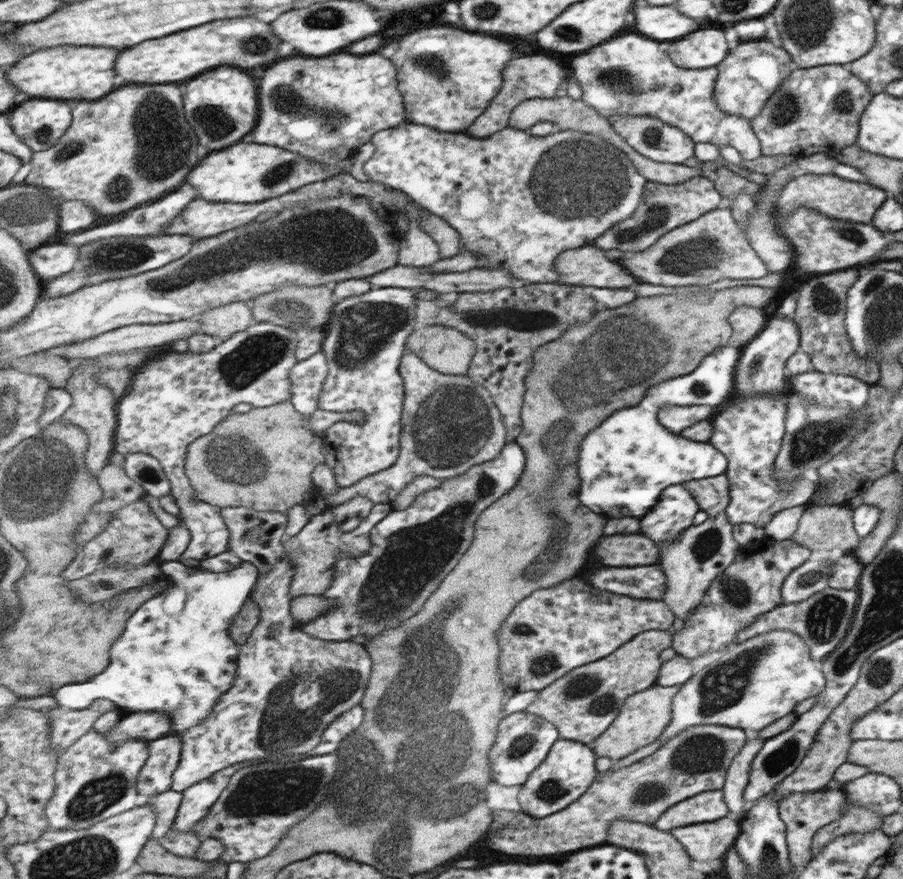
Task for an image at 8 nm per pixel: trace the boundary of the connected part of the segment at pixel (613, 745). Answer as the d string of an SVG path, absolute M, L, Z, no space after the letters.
M658 684L637 692L636 696L632 696L632 700L628 700L628 708L619 712L620 720L616 720L616 724L612 724L612 728L608 732L604 731L604 736L600 736L600 740L596 740L596 744L589 747L595 749L596 756L608 756L615 763L620 758L636 752L638 748L648 746L671 724L672 706L678 692L679 686L668 687Z

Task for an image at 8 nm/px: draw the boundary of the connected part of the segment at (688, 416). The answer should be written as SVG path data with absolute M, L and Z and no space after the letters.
M668 405L659 408L657 416L666 428L680 434L702 420L712 419L715 413L715 409L710 405Z

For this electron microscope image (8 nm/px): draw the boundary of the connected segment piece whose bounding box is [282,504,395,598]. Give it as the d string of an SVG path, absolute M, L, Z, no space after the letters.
M378 504L374 505L370 511L370 514L366 516L366 519L360 524L356 530L353 532L342 532L340 530L338 523L336 523L336 516L332 513L332 509L336 506L331 506L331 508L324 514L318 515L316 518L310 520L310 522L305 526L303 531L298 535L288 538L285 542L284 552L282 552L282 560L284 560L284 553L289 552L293 564L296 565L296 574L292 583L292 598L299 598L305 595L325 595L326 592L330 592L329 588L331 584L335 581L335 566L339 562L340 555L354 555L362 556L371 547L371 532L395 509L391 504Z

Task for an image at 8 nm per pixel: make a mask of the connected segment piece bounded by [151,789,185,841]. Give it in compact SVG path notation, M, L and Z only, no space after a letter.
M174 789L156 795L151 799L153 806L161 808L159 810L155 834L152 837L156 837L159 841L162 841L173 829L184 799L185 793L178 792Z

